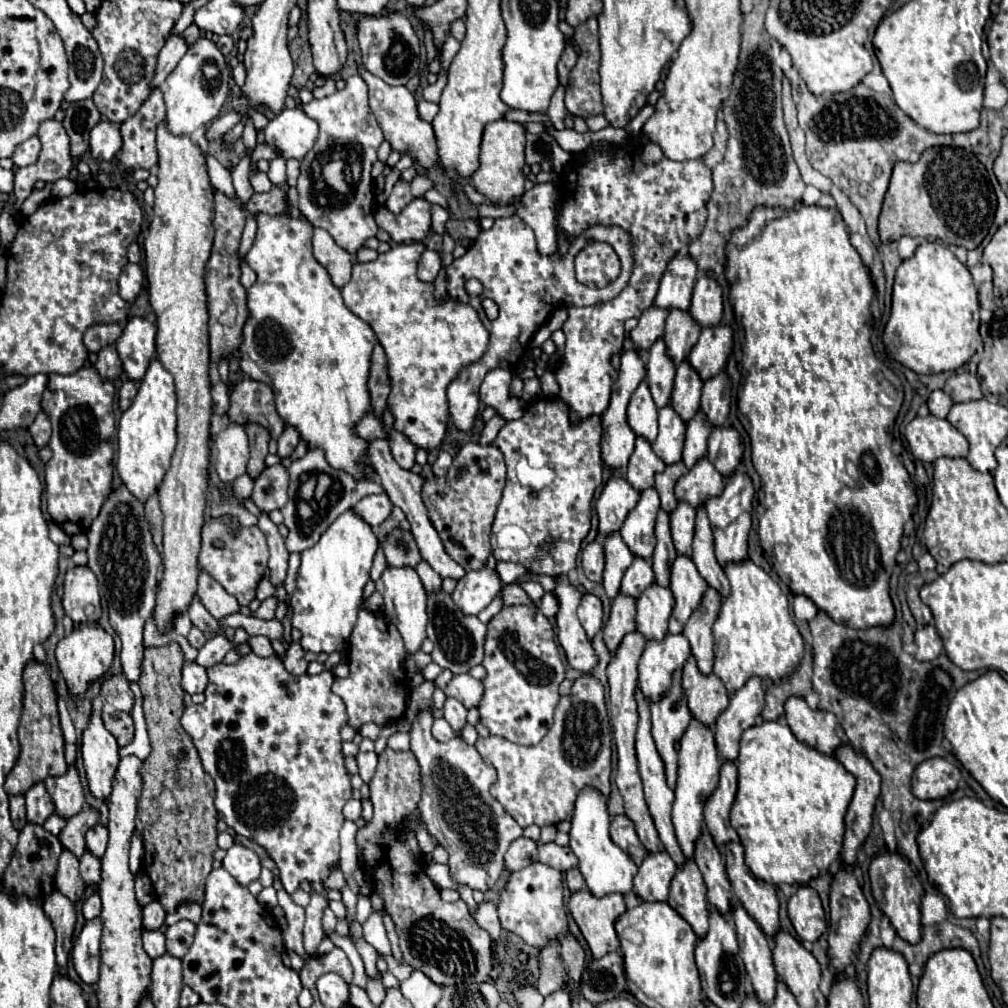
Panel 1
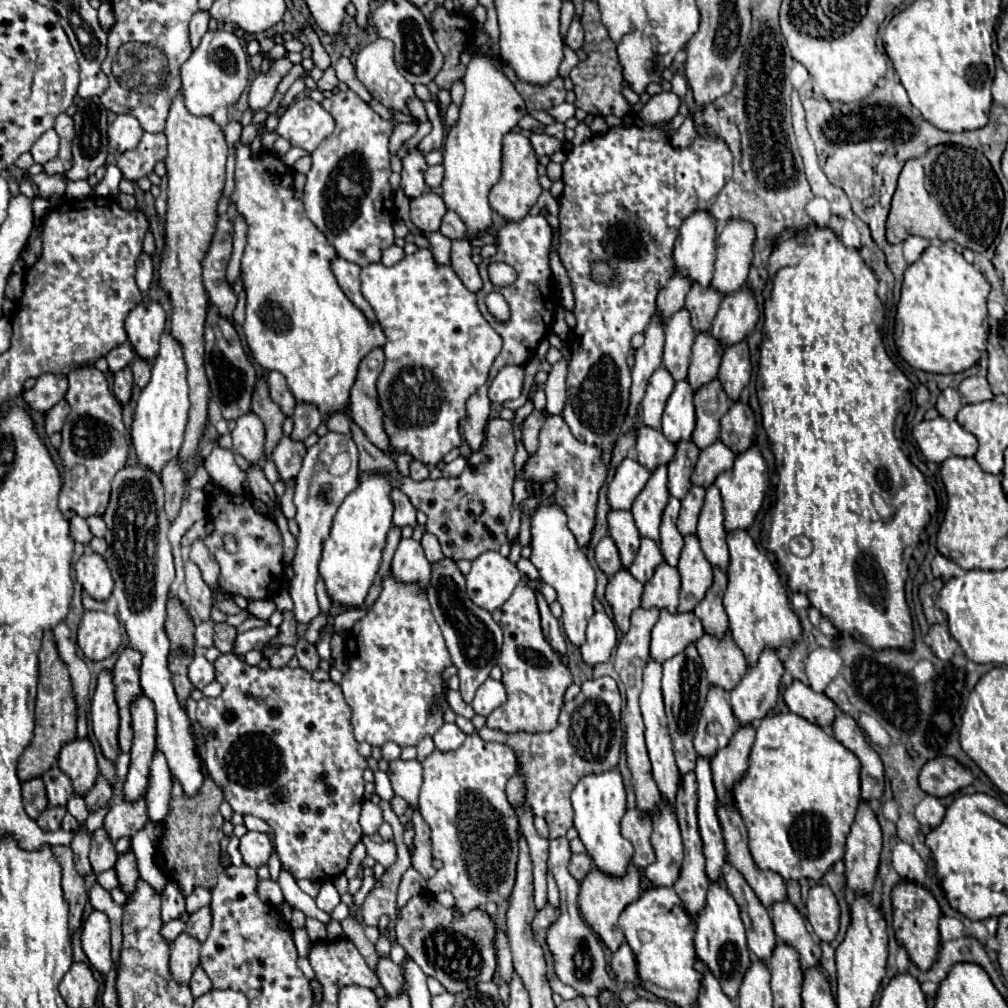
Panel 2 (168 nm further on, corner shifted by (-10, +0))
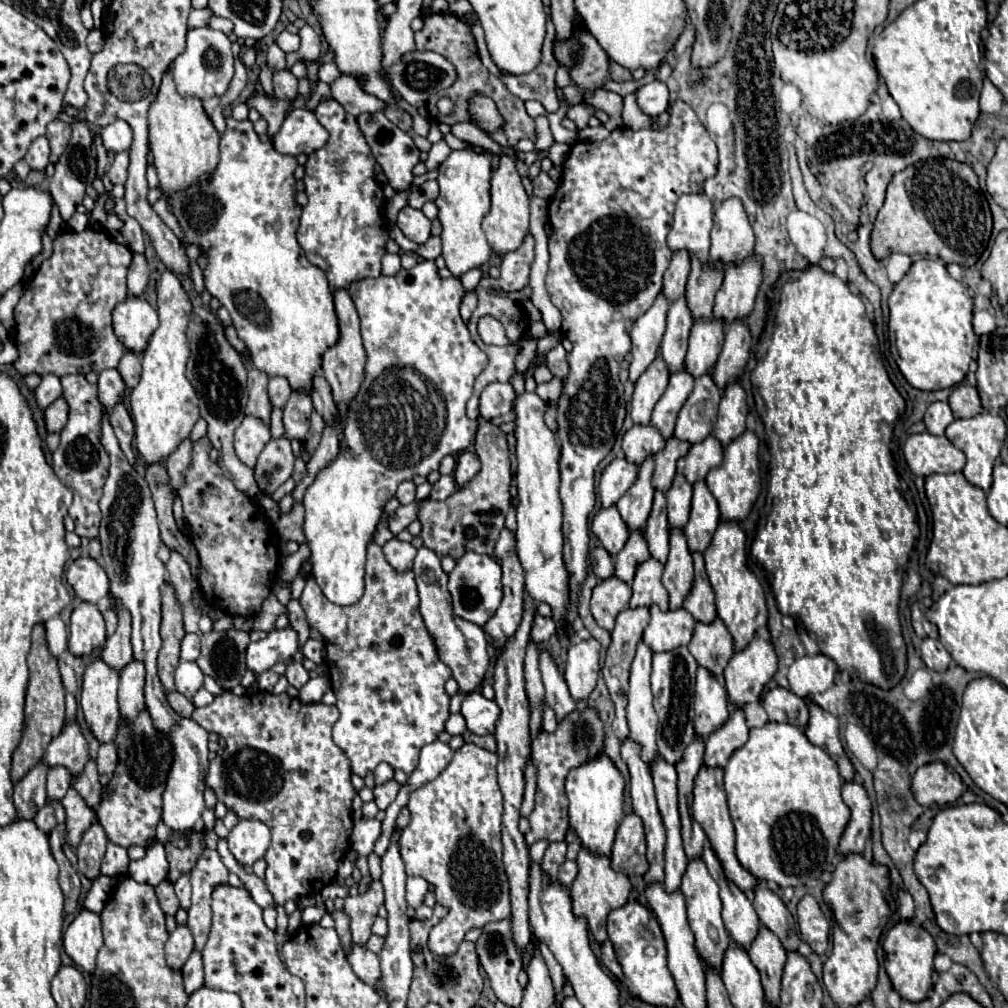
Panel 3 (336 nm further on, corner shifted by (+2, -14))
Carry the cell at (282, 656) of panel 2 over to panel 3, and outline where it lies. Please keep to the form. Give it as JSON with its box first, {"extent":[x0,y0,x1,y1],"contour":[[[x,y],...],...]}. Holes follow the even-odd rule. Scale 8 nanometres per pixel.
{"extent":[256,670,278,692],"contour":[[[272,670],[260,672],[260,674],[256,674],[256,682],[258,682],[258,688],[260,688],[260,690],[264,690],[264,692],[272,692],[274,684],[278,682],[278,674],[272,672]]]}

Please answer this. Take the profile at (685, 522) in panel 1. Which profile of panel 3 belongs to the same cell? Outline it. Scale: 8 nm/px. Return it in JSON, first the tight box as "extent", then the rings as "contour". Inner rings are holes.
{"extent":[666,474,692,528],"contour":[[[676,474],[672,480],[672,488],[666,492],[668,500],[668,524],[672,528],[684,528],[690,516],[690,500],[692,500],[692,486],[684,480],[682,474]]]}

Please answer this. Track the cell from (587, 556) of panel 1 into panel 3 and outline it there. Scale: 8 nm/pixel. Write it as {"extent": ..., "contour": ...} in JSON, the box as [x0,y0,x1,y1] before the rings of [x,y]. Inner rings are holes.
{"extent":[588,546,614,580],"contour":[[[602,546],[594,548],[590,552],[588,560],[590,560],[590,566],[592,566],[592,570],[594,570],[594,574],[598,578],[604,580],[604,578],[610,578],[614,574],[614,560],[612,560],[612,556]]]}

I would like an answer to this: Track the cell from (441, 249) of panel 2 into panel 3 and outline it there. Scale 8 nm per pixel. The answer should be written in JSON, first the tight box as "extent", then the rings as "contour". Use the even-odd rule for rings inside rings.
{"extent":[418,236,442,260],"contour":[[[430,236],[426,244],[422,244],[418,248],[418,254],[426,260],[436,260],[440,254],[442,254],[442,242],[440,242],[440,236]]]}

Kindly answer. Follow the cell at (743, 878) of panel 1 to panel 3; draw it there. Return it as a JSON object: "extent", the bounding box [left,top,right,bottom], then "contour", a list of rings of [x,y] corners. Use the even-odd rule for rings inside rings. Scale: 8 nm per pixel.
{"extent":[692,766,754,892],"contour":[[[702,766],[696,774],[696,780],[694,780],[694,802],[692,802],[692,816],[702,824],[716,856],[720,858],[722,866],[724,866],[724,872],[726,876],[736,882],[736,886],[744,892],[750,892],[754,890],[754,876],[738,862],[736,854],[734,854],[734,824],[730,820],[730,814],[728,814],[728,806],[726,806],[726,792],[724,792],[724,786],[722,786],[722,774],[724,770],[720,766]]]}

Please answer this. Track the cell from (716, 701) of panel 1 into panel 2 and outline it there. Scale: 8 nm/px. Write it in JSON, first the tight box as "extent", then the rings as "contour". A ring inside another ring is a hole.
{"extent":[696,632,748,692],"contour":[[[726,632],[724,640],[716,640],[704,634],[696,642],[696,648],[704,662],[704,670],[708,674],[710,686],[720,686],[722,690],[728,690],[728,692],[734,690],[736,682],[740,682],[748,666],[740,648],[732,642],[730,632]]]}

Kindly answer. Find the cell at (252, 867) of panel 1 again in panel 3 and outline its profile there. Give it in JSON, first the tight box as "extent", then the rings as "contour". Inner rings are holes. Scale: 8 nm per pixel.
{"extent":[228,818,270,866],"contour":[[[238,818],[238,824],[228,834],[228,844],[240,864],[252,866],[270,846],[270,828],[260,820]]]}

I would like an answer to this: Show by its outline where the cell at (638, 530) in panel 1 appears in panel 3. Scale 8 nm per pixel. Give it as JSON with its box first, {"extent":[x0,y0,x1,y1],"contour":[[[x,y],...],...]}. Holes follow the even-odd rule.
{"extent":[616,456,654,530],"contour":[[[648,456],[638,470],[636,482],[630,486],[630,490],[616,502],[616,508],[622,514],[622,520],[628,524],[630,530],[640,530],[644,528],[650,510],[652,510],[652,468],[654,468],[654,458]]]}

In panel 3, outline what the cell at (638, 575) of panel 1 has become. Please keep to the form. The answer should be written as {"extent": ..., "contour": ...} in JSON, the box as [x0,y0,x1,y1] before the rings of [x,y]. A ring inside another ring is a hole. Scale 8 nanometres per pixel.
{"extent":[616,530,650,584],"contour":[[[632,530],[630,536],[628,536],[628,542],[626,546],[620,550],[620,554],[616,556],[616,576],[620,580],[624,580],[626,584],[632,582],[632,576],[638,568],[638,564],[642,564],[644,560],[650,558],[650,552],[648,552],[648,544],[644,540],[644,534],[642,530]]]}

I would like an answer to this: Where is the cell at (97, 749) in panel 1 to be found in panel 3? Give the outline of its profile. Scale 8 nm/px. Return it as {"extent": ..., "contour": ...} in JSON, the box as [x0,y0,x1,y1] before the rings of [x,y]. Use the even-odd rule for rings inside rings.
{"extent":[80,658,120,742],"contour":[[[94,658],[82,678],[80,704],[88,726],[100,742],[112,742],[120,720],[118,708],[118,670],[108,666],[102,658]]]}

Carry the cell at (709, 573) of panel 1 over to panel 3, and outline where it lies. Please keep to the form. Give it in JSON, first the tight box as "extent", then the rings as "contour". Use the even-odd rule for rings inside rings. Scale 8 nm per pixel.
{"extent":[684,480,720,552],"contour":[[[700,480],[694,484],[690,520],[684,526],[684,534],[688,538],[690,552],[704,552],[706,550],[718,522],[720,522],[718,502],[712,496],[712,492],[708,490],[706,482]]]}

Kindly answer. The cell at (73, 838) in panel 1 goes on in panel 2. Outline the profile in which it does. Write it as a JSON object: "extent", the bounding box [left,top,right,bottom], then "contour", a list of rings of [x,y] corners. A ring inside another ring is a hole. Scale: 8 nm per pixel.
{"extent":[86,776,112,812],"contour":[[[98,776],[96,786],[86,796],[88,812],[96,812],[98,808],[104,808],[110,800],[112,800],[112,788],[110,788],[110,784],[102,776]]]}

